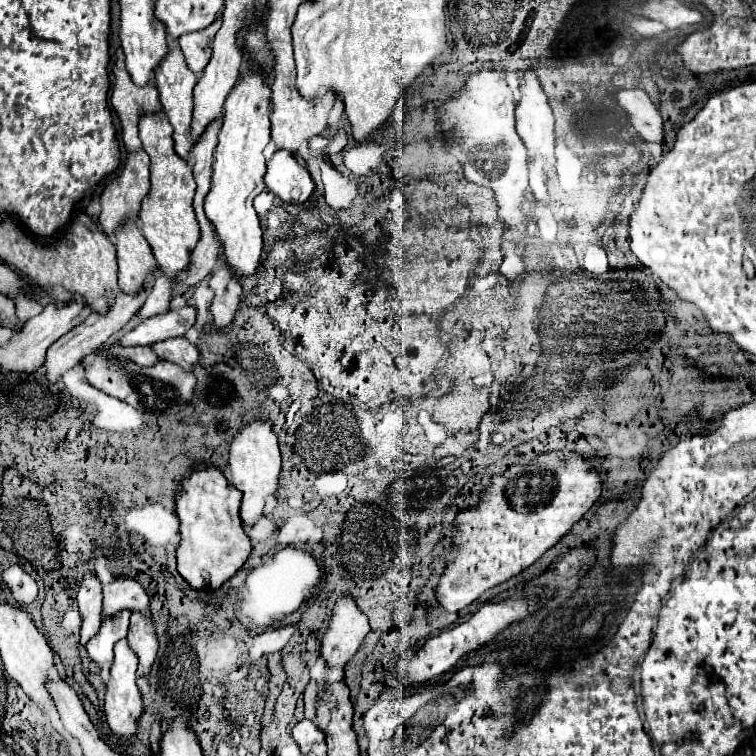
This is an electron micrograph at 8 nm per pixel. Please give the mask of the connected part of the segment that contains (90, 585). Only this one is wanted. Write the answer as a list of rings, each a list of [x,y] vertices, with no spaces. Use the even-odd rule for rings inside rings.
[[[86,573],[76,603],[82,615],[82,633],[80,633],[80,645],[86,647],[88,641],[100,631],[102,625],[102,585],[96,575]]]

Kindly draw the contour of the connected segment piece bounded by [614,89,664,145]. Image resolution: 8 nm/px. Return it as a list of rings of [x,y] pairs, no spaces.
[[[622,89],[614,95],[618,105],[628,113],[634,131],[648,143],[664,143],[664,119],[656,105],[642,89]]]

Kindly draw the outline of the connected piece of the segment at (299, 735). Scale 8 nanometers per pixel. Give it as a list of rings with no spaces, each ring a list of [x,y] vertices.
[[[308,719],[300,721],[300,723],[294,727],[292,735],[294,735],[296,743],[300,745],[302,755],[308,755],[308,751],[312,749],[314,743],[322,743],[322,741],[324,741],[324,733],[322,733],[322,729],[320,729],[314,721],[308,721]]]

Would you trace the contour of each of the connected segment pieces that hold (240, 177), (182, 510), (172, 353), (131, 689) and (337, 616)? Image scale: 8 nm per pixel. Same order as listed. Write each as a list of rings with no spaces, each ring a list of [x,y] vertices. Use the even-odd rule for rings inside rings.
[[[246,67],[234,91],[226,99],[224,125],[218,133],[212,189],[206,195],[204,211],[220,241],[220,255],[234,271],[234,277],[256,275],[262,255],[262,229],[252,207],[254,197],[264,189],[266,159],[264,147],[270,141],[270,87],[258,67]]]
[[[200,467],[182,481],[176,509],[182,537],[178,547],[178,573],[194,591],[200,591],[204,585],[218,591],[248,561],[252,551],[250,537],[244,533],[240,521],[240,491],[228,487],[226,477],[218,469]],[[200,577],[204,577],[202,585]]]
[[[174,337],[152,345],[158,357],[164,357],[164,361],[172,361],[180,367],[192,367],[198,361],[198,349],[186,339],[186,337]]]
[[[126,639],[118,641],[114,647],[114,665],[110,669],[110,681],[108,681],[108,689],[106,689],[106,703],[104,703],[104,711],[106,711],[106,721],[112,729],[112,733],[120,739],[130,739],[136,737],[138,733],[138,721],[144,715],[144,707],[142,707],[142,697],[140,691],[136,687],[136,665],[138,659],[136,655],[130,651]]]
[[[340,597],[334,605],[334,615],[330,621],[330,629],[322,639],[322,647],[320,647],[320,655],[326,661],[328,667],[344,667],[350,663],[350,659],[358,653],[358,649],[364,643],[364,637],[370,633],[370,623],[366,619],[366,615],[356,607],[352,597]]]

